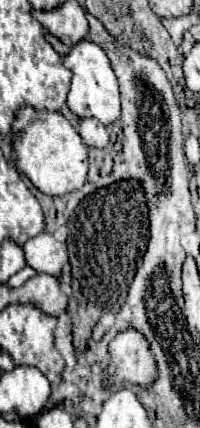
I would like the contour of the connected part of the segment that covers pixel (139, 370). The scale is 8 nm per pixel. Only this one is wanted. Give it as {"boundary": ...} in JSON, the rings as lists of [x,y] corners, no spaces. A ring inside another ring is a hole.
{"boundary":[[[127,330],[117,334],[109,344],[109,354],[111,354],[111,368],[105,386],[129,380],[145,388],[153,382],[155,360],[151,356],[147,340],[139,332]]]}

